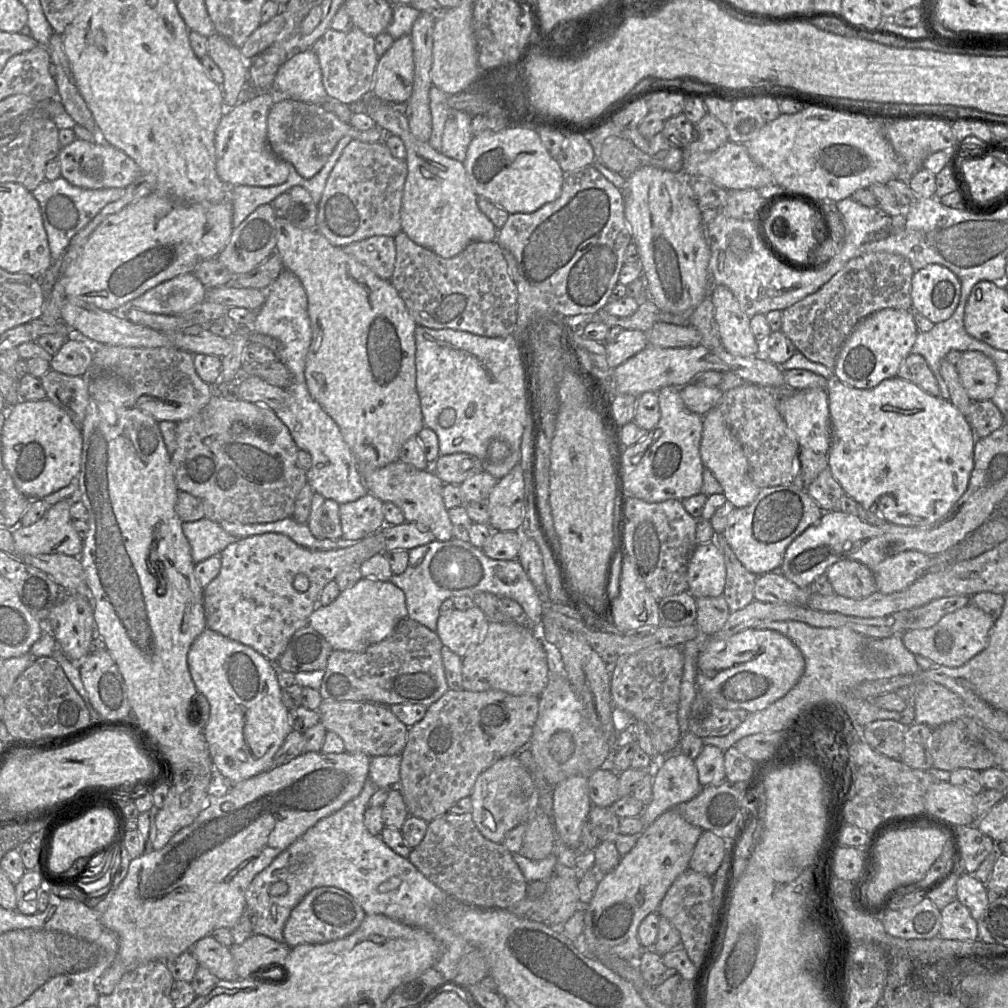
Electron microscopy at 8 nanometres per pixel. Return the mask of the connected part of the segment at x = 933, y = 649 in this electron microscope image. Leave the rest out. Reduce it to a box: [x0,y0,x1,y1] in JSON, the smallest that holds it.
[902,603,993,667]

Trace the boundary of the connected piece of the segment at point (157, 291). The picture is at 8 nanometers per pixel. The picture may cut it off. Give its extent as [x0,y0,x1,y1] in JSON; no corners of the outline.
[130,273,207,316]

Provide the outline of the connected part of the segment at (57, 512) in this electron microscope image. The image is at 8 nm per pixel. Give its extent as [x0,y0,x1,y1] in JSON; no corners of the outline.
[12,499,83,557]

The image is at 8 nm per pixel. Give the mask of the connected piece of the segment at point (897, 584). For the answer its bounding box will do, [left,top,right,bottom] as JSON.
[872,550,930,594]

